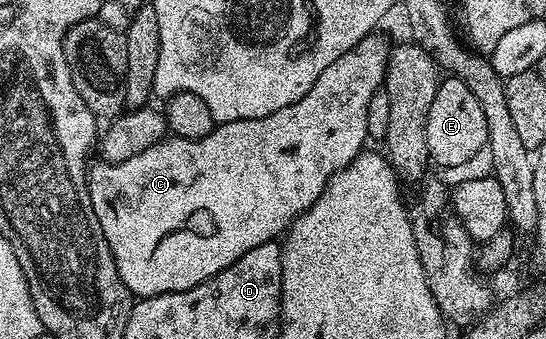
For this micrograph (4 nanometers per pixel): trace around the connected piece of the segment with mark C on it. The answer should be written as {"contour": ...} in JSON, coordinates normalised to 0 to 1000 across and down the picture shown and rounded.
{"contour":[[[674,100],[663,109],[639,147],[632,147],[625,159],[625,171],[603,183],[603,195],[595,195],[595,206],[588,206],[588,230],[581,230],[581,242],[573,242],[573,254],[566,265],[566,277],[559,277],[559,289],[544,289],[544,301],[537,301],[529,313],[515,313],[515,324],[500,324],[500,336],[485,336],[485,348],[456,348],[454,354],[396,366],[388,389],[375,395],[375,407],[359,413],[313,401],[273,431],[258,454],[233,466],[229,478],[212,484],[174,478],[165,487],[159,510],[163,596],[170,596],[170,631],[178,631],[185,690],[192,690],[192,702],[200,714],[200,737],[214,773],[214,808],[222,808],[222,832],[229,832],[242,876],[293,873],[311,861],[353,855],[353,844],[390,820],[397,808],[405,808],[405,796],[427,785],[427,773],[434,773],[434,761],[441,761],[441,749],[480,720],[509,711],[531,673],[533,658],[551,628],[562,625],[566,608],[573,608],[573,596],[581,596],[581,584],[588,584],[588,572],[599,540],[610,525],[610,513],[617,513],[658,463],[670,428],[665,422],[674,422],[676,413],[668,372],[668,324],[676,324],[676,289],[683,289],[683,277],[696,268],[701,233],[709,224],[709,174],[718,145],[718,133],[709,130],[705,109],[685,103]]]}

